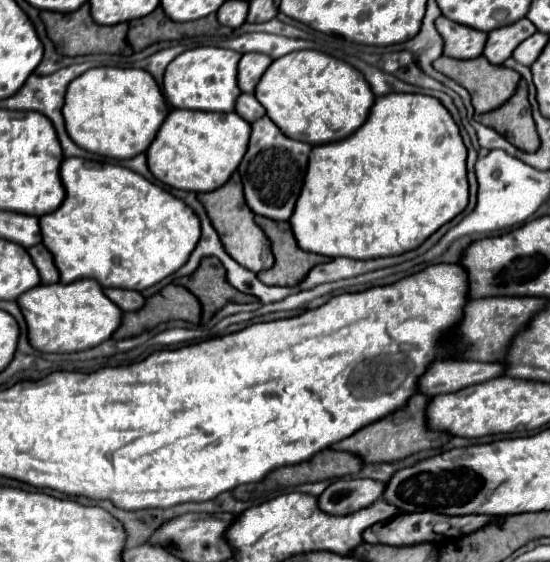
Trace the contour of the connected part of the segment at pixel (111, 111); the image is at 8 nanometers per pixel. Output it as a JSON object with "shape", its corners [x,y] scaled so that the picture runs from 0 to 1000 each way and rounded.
{"shape":[[[160,123],[124,151],[116,183],[120,230],[131,251],[164,272],[200,283],[240,283],[262,272],[280,251],[302,205],[305,190],[291,155],[262,123]]]}

